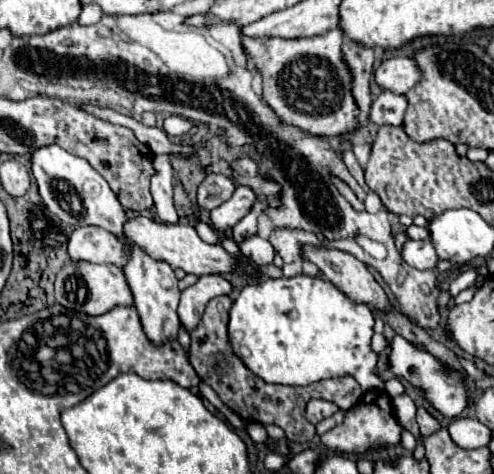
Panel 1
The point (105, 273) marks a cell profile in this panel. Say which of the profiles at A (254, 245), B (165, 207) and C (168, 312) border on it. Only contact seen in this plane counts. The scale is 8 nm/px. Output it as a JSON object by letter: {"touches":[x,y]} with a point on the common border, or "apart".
{"A":"apart","B":"apart","C":{"touches":[128,286]}}

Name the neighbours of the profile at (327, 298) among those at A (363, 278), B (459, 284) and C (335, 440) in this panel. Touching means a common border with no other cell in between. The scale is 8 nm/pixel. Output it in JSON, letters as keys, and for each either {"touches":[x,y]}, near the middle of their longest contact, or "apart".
{"A":{"touches":[345,294]},"B":"apart","C":{"touches":[374,388]}}

